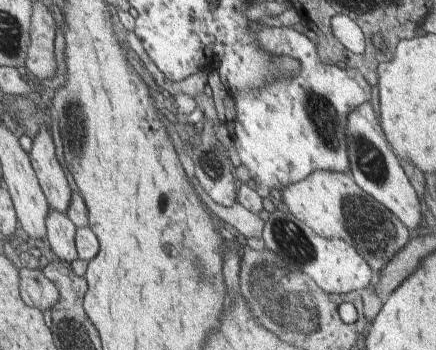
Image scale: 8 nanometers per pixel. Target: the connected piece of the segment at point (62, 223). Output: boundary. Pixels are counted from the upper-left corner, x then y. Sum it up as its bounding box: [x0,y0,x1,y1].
[46,208,78,264]

